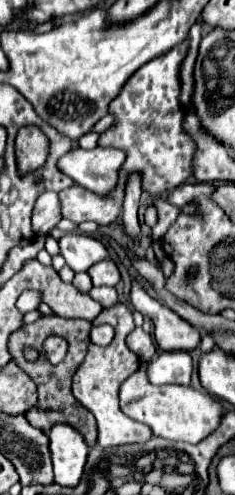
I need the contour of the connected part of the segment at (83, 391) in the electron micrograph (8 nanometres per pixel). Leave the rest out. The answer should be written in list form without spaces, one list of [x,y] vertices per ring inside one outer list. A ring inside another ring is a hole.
[[[117,303],[111,309],[103,309],[97,319],[92,322],[94,325],[109,324],[115,327],[115,339],[107,347],[91,345],[85,357],[85,363],[79,367],[79,371],[73,377],[73,395],[77,401],[87,407],[99,427],[99,445],[101,447],[117,447],[117,445],[131,445],[131,443],[147,443],[153,433],[147,425],[131,421],[119,407],[119,387],[121,383],[133,375],[139,369],[139,357],[127,347],[125,339],[130,332],[135,329],[135,323],[132,315],[132,308],[123,303]]]

